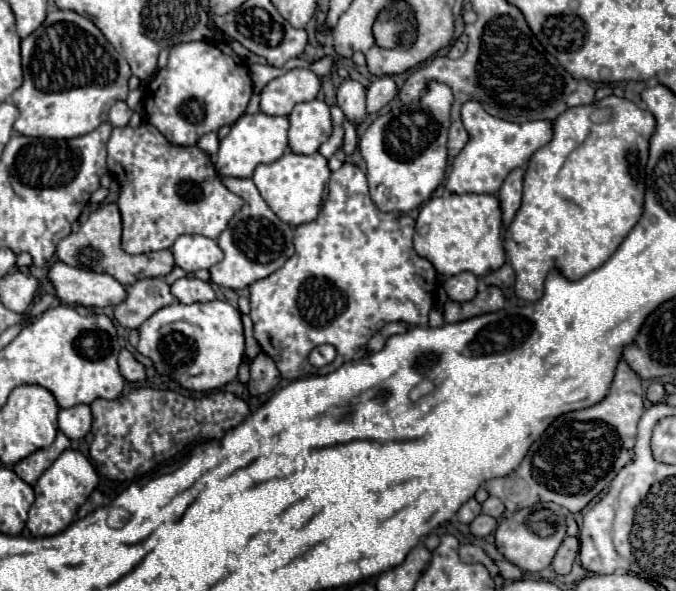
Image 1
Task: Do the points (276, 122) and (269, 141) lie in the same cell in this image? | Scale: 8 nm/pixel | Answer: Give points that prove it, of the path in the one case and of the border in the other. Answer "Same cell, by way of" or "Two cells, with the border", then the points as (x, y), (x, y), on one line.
Same cell, by way of (273, 132)

